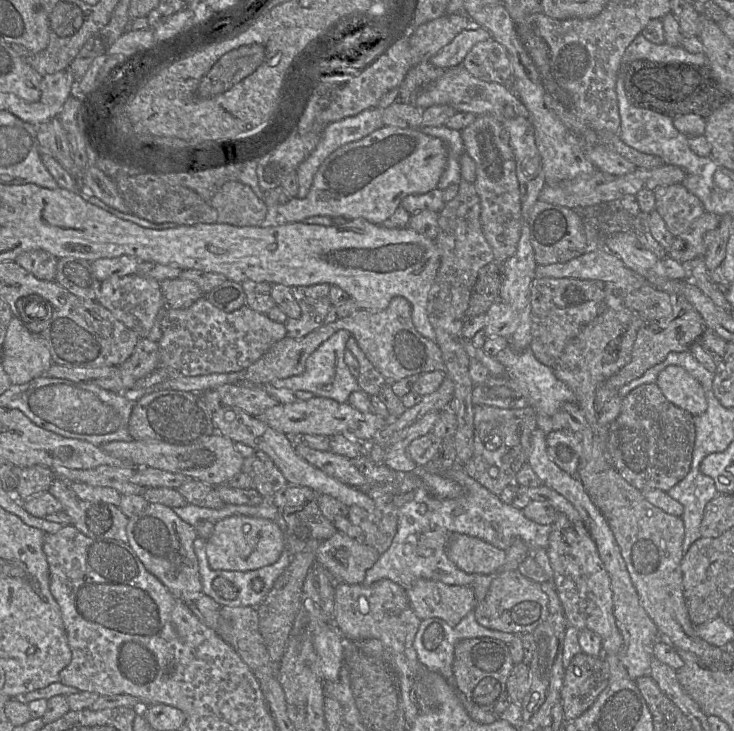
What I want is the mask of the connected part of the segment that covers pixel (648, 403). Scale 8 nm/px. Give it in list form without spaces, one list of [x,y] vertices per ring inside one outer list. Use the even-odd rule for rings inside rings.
[[[644,384],[622,399],[621,412],[608,429],[607,450],[613,466],[630,485],[639,491],[658,489],[667,492],[688,474],[694,443],[694,416],[669,402],[657,384]]]

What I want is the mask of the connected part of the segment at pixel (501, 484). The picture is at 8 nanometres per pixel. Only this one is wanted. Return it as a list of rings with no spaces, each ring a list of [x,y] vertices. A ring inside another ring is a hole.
[[[476,405],[474,410],[474,451],[471,459],[463,465],[464,471],[491,493],[500,497],[502,491],[515,482],[517,472],[528,462],[531,451],[532,433],[538,427],[535,410],[528,406],[522,409],[502,409],[495,406]],[[496,466],[499,475],[492,478],[489,469]]]

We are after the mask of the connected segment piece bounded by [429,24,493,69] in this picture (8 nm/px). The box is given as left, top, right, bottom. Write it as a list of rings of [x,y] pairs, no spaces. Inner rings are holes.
[[[473,24],[461,31],[449,44],[432,56],[429,62],[442,69],[461,65],[475,44],[489,39],[493,38],[488,30]]]

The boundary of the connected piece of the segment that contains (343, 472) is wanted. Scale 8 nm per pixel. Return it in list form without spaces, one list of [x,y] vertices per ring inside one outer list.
[[[296,444],[295,451],[313,466],[329,476],[361,490],[368,490],[374,482],[367,479],[351,462],[351,459],[333,453],[331,450],[320,451],[308,446]]]

